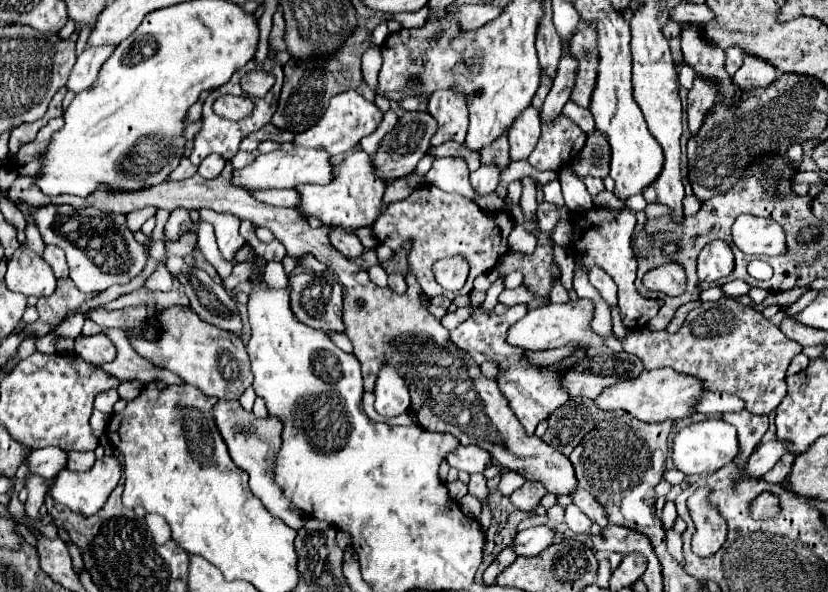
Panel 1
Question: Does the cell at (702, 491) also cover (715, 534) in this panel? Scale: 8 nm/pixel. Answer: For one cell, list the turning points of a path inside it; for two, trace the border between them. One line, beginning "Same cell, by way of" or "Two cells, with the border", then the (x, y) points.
Same cell, by way of (701, 526), (714, 537)

